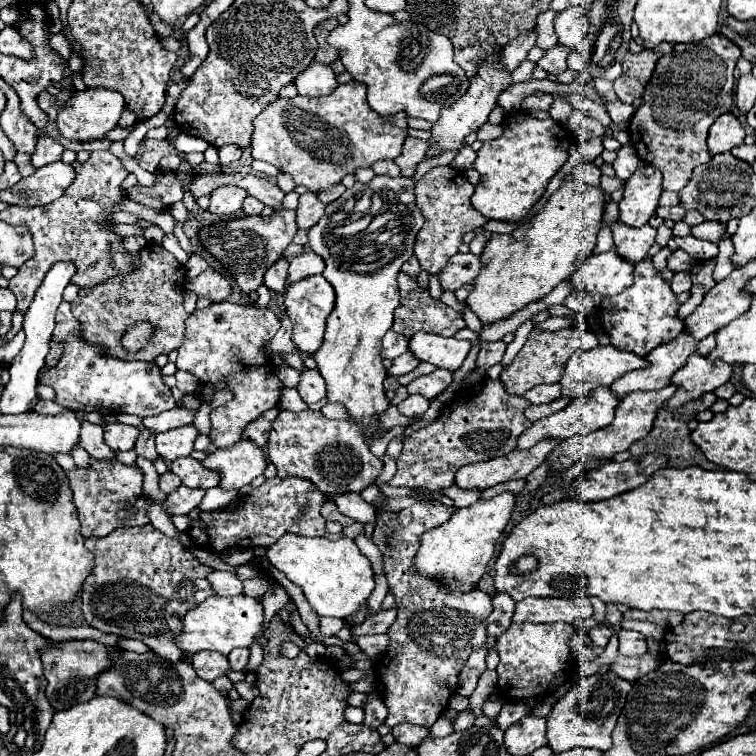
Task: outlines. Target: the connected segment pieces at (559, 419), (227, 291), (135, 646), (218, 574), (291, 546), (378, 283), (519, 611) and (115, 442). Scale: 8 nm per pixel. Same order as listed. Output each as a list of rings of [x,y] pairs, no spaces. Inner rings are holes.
[[[599,387],[587,397],[573,399],[565,409],[533,423],[525,433],[521,433],[519,441],[517,441],[517,449],[531,449],[541,439],[567,439],[567,437],[577,435],[577,433],[591,433],[591,431],[597,431],[601,427],[607,427],[613,421],[615,407],[619,403],[619,399],[613,399],[613,397],[617,397],[617,395],[609,387]]]
[[[211,267],[195,279],[189,279],[185,287],[193,291],[197,297],[207,297],[211,301],[225,301],[231,295],[231,285],[227,277],[219,271],[213,271]]]
[[[122,637],[118,642],[118,646],[120,646],[120,648],[124,650],[133,651],[136,653],[145,653],[151,651],[143,642],[137,639],[129,639]]]
[[[211,571],[209,583],[215,595],[239,595],[243,591],[243,583],[231,571]]]
[[[285,533],[265,553],[269,563],[277,567],[291,583],[299,585],[311,607],[323,617],[347,617],[363,605],[375,589],[373,569],[369,559],[357,549],[353,539],[341,537],[337,541],[325,537],[303,537]]]
[[[387,177],[387,179],[383,179],[383,187],[379,187],[379,189],[377,189],[377,187],[375,187],[375,189],[371,189],[371,185],[369,185],[369,183],[367,183],[367,185],[363,185],[363,183],[359,183],[359,181],[355,181],[355,185],[353,185],[353,187],[351,187],[351,189],[347,189],[347,191],[345,191],[345,193],[343,193],[343,195],[341,195],[341,197],[339,197],[339,199],[337,199],[337,201],[333,201],[333,203],[329,203],[329,205],[327,205],[327,207],[325,207],[325,215],[323,215],[323,219],[321,219],[321,221],[319,221],[319,223],[317,223],[317,225],[315,225],[315,227],[311,227],[311,229],[309,229],[309,247],[311,247],[311,249],[313,249],[313,251],[315,251],[315,253],[317,253],[317,255],[319,255],[319,257],[321,257],[321,259],[323,259],[323,261],[325,261],[325,271],[323,271],[323,277],[325,277],[325,279],[327,279],[327,281],[329,281],[329,283],[331,283],[331,285],[333,285],[333,289],[335,289],[335,293],[337,293],[337,301],[335,301],[335,309],[333,309],[333,311],[331,311],[331,315],[329,315],[329,317],[327,317],[327,333],[325,333],[325,341],[323,341],[323,345],[321,345],[321,349],[319,349],[319,351],[317,351],[317,353],[315,353],[315,355],[313,355],[313,357],[315,357],[315,361],[317,361],[317,369],[319,369],[319,373],[321,373],[321,375],[323,375],[323,379],[325,379],[325,381],[327,381],[327,397],[329,397],[329,401],[335,401],[335,403],[341,403],[341,405],[345,405],[345,409],[347,409],[347,411],[349,411],[349,415],[351,415],[351,417],[353,417],[353,419],[355,419],[355,423],[359,423],[359,425],[361,425],[361,427],[363,427],[363,431],[367,431],[367,429],[369,429],[369,427],[373,427],[373,425],[375,425],[375,423],[377,423],[377,415],[381,415],[381,413],[383,413],[383,411],[385,411],[385,409],[387,409],[387,407],[389,407],[389,401],[387,401],[387,397],[385,397],[385,389],[383,389],[383,381],[385,381],[385,377],[387,377],[387,373],[385,373],[385,367],[383,367],[383,363],[381,363],[381,339],[383,339],[383,335],[385,335],[385,333],[387,333],[387,331],[389,331],[389,329],[391,329],[391,325],[393,325],[393,311],[395,311],[395,309],[397,309],[397,307],[399,307],[399,287],[397,287],[397,275],[399,275],[399,269],[401,269],[401,265],[403,265],[403,263],[405,263],[405,261],[407,261],[407,259],[409,259],[409,257],[413,257],[413,243],[415,243],[415,237],[417,237],[417,233],[419,233],[419,229],[421,229],[421,227],[423,227],[423,223],[425,223],[425,219],[423,219],[423,213],[421,213],[421,209],[419,209],[419,207],[417,207],[417,203],[415,203],[415,179],[413,179],[413,177],[395,177],[395,179],[393,179],[393,177]],[[365,191],[373,191],[373,193],[379,193],[379,195],[383,195],[383,201],[389,201],[389,197],[391,197],[391,201],[393,201],[393,203],[401,203],[401,215],[399,215],[399,217],[397,217],[397,219],[395,219],[395,223],[401,223],[401,225],[395,225],[395,227],[401,227],[401,231],[403,231],[403,235],[395,235],[395,237],[379,237],[379,233],[371,233],[371,235],[361,235],[361,237],[353,237],[353,235],[351,235],[351,237],[337,237],[337,231],[333,231],[333,229],[335,229],[335,225],[333,225],[333,223],[331,223],[331,221],[329,221],[329,219],[331,219],[331,215],[333,215],[333,213],[337,213],[337,211],[341,211],[341,209],[343,209],[343,203],[345,203],[345,201],[347,201],[347,199],[349,199],[349,197],[353,197],[353,195],[357,195],[357,193],[365,193]]]
[[[587,597],[581,599],[523,599],[517,603],[513,623],[575,623],[593,615],[593,605]]]
[[[107,423],[105,425],[105,443],[113,451],[133,449],[137,435],[139,435],[137,427],[129,427],[129,425],[123,425],[123,423]]]

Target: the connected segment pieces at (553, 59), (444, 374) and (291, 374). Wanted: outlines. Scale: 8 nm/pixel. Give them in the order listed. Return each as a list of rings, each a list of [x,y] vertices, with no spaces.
[[[557,45],[553,49],[547,49],[543,59],[537,61],[537,67],[541,67],[543,71],[551,73],[551,75],[561,75],[565,69],[567,69],[567,55],[571,53],[569,47],[565,45]]]
[[[435,369],[435,371],[429,373],[429,375],[421,375],[421,377],[413,379],[413,381],[407,385],[407,391],[409,391],[409,393],[423,395],[425,399],[433,399],[433,397],[437,397],[439,393],[443,393],[451,381],[453,381],[453,373],[451,373],[451,371]]]
[[[279,367],[279,369],[275,369],[275,375],[277,375],[277,379],[283,381],[285,387],[297,387],[301,371],[293,369],[293,367]]]

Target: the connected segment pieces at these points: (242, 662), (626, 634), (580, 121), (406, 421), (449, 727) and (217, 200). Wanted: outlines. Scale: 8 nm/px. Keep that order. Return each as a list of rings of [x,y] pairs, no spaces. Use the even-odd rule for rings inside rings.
[[[233,649],[233,651],[227,655],[227,659],[229,659],[231,669],[241,671],[241,669],[247,665],[247,661],[249,661],[249,649]]]
[[[621,631],[619,633],[619,653],[621,655],[645,655],[647,653],[645,637],[637,631]]]
[[[573,111],[569,125],[571,125],[571,131],[573,131],[579,139],[583,139],[583,141],[605,135],[605,129],[603,129],[603,125],[601,125],[597,119],[587,117],[587,115],[579,113],[579,111]]]
[[[389,407],[389,411],[385,411],[385,415],[381,415],[381,427],[385,429],[393,429],[393,427],[409,427],[411,419],[403,417],[397,407]]]
[[[440,716],[439,719],[435,721],[435,725],[433,725],[433,731],[435,731],[433,737],[447,737],[447,735],[453,733],[453,721]]]
[[[217,187],[211,193],[211,205],[209,205],[209,213],[219,215],[219,217],[231,217],[233,213],[237,213],[243,205],[243,199],[247,197],[247,193],[241,187]]]

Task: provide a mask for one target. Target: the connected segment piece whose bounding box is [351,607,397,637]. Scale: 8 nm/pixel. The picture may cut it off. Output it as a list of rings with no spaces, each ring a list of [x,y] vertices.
[[[397,607],[391,611],[381,611],[375,615],[369,615],[361,625],[353,625],[351,627],[351,635],[359,637],[359,635],[377,635],[377,633],[385,633],[389,629],[389,625],[395,621],[397,615]]]

